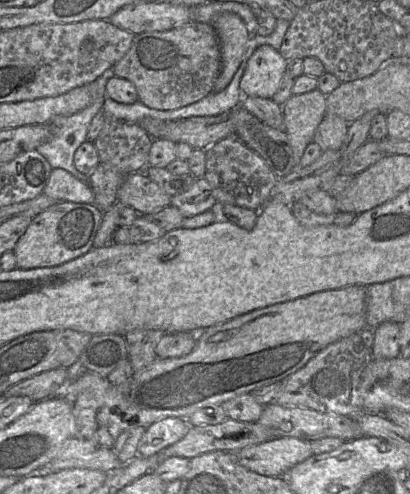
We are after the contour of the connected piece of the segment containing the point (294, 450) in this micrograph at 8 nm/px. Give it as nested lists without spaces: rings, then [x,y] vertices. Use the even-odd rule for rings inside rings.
[[[296,437],[274,438],[234,452],[238,463],[250,471],[266,476],[283,476],[296,464],[314,455],[311,441]]]

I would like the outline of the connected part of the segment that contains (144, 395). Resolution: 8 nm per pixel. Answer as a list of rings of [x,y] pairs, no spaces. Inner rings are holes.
[[[350,285],[347,287],[339,289],[324,290],[312,293],[308,296],[296,298],[294,300],[285,301],[281,303],[276,303],[264,308],[256,309],[246,314],[242,314],[225,322],[215,324],[197,333],[197,342],[192,350],[186,356],[178,358],[166,358],[160,359],[156,358],[150,365],[141,371],[133,373],[132,377],[121,385],[113,385],[107,377],[102,377],[99,374],[86,371],[81,375],[76,381],[70,382],[66,377],[66,387],[59,392],[59,396],[67,396],[73,402],[75,398],[81,393],[89,393],[92,398],[97,402],[97,421],[98,426],[107,426],[109,432],[114,434],[119,434],[124,430],[130,429],[132,427],[144,427],[148,428],[152,424],[162,421],[163,419],[169,417],[187,417],[190,416],[195,411],[208,407],[210,405],[222,404],[223,402],[246,393],[250,393],[255,389],[261,388],[263,386],[274,384],[286,378],[287,376],[293,374],[297,370],[301,369],[306,363],[314,357],[320,350],[325,348],[327,345],[347,337],[353,333],[360,332],[364,327],[366,327],[366,286],[365,285]]]

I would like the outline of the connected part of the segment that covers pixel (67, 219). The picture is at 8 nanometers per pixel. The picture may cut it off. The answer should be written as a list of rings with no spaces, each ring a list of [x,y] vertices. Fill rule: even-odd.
[[[58,202],[32,219],[14,248],[17,268],[53,267],[78,258],[93,248],[103,212],[95,204]]]

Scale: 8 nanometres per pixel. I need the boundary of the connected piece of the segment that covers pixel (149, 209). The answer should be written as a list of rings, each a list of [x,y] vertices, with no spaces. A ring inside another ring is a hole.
[[[144,171],[128,174],[117,197],[119,202],[133,207],[139,215],[158,212],[171,204],[171,196]]]

